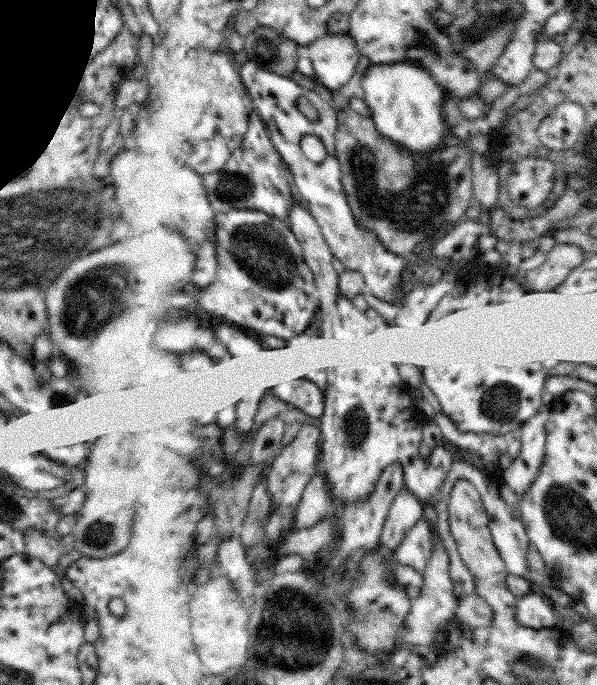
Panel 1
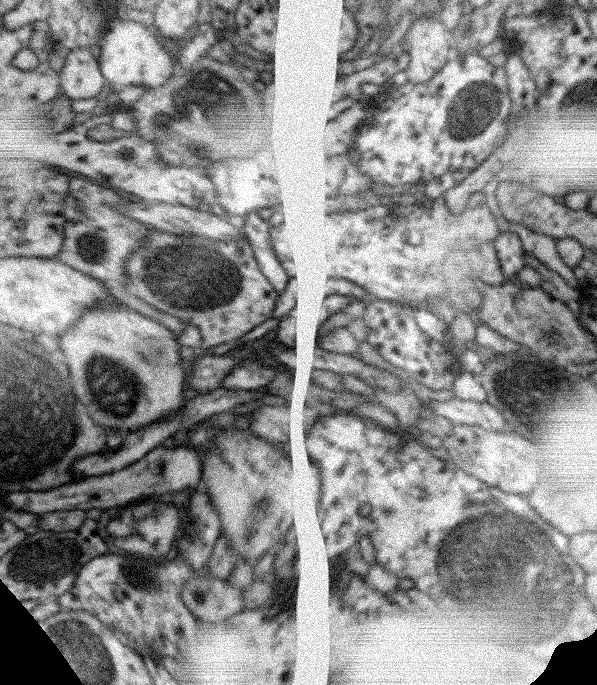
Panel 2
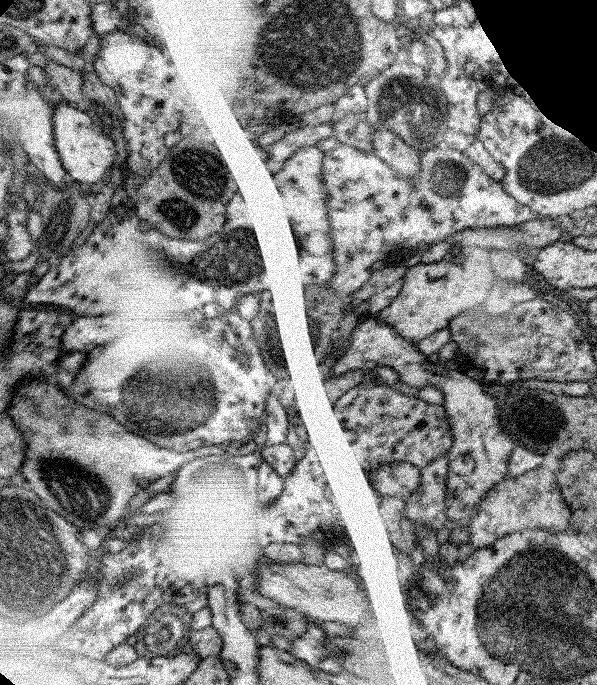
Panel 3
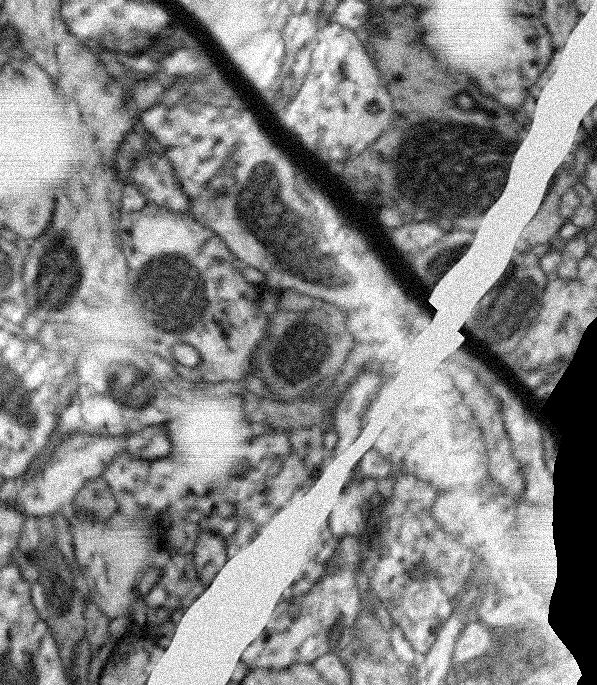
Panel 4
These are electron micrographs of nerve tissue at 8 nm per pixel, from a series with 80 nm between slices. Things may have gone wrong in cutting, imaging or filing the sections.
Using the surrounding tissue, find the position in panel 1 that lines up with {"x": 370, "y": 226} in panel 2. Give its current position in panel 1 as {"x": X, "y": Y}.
{"x": 381, "y": 385}

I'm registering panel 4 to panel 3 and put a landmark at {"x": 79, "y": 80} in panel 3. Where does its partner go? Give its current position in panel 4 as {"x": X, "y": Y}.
{"x": 299, "y": 31}

